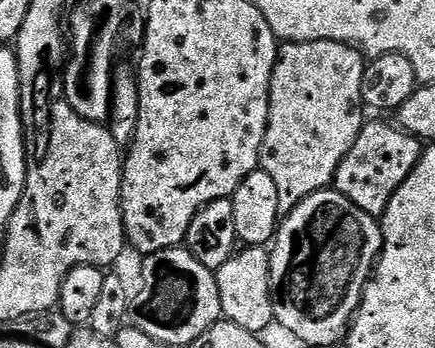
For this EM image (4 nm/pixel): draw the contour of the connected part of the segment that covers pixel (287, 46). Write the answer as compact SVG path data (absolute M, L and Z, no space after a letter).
M287 41L278 48L269 88L269 126L263 139L259 165L268 171L271 179L275 179L281 214L290 213L303 203L305 197L334 184L339 163L347 151L351 151L362 125L367 121L361 100L366 64L360 49L342 41Z

